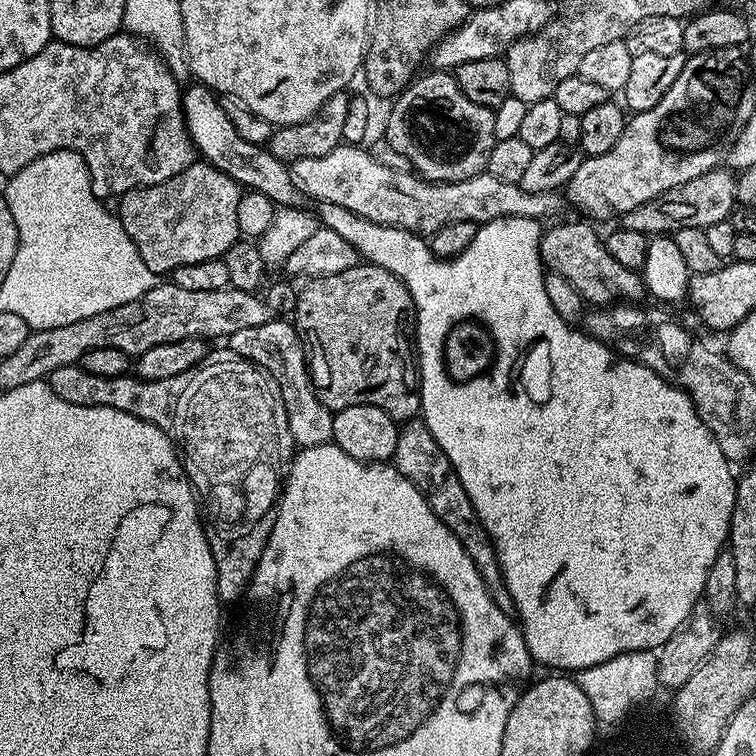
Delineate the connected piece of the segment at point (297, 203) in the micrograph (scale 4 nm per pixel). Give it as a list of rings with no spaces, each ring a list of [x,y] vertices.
[[[199,82],[193,85],[193,88],[183,89],[182,103],[184,125],[188,128],[188,136],[192,139],[197,153],[207,163],[230,174],[230,178],[237,180],[245,189],[266,194],[266,198],[270,198],[273,204],[284,208],[301,207],[305,203],[306,196],[294,183],[289,165],[279,160],[274,153],[268,151],[267,147],[254,142],[246,142],[227,117],[220,105],[217,93]]]

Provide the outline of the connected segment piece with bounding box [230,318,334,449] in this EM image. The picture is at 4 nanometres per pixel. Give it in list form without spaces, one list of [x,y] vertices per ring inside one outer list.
[[[275,318],[265,325],[238,330],[230,337],[230,348],[242,360],[248,360],[257,368],[263,368],[274,378],[286,406],[286,418],[290,426],[292,443],[297,449],[313,448],[332,443],[334,413],[318,398],[312,385],[312,374],[308,370],[306,345],[295,323],[284,318]]]

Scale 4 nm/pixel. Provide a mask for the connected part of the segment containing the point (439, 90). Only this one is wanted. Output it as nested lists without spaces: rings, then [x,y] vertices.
[[[428,70],[423,74],[417,75],[413,79],[412,83],[400,93],[399,96],[395,97],[394,103],[396,104],[392,108],[392,113],[388,116],[388,125],[382,130],[383,135],[387,137],[390,145],[394,146],[395,150],[398,150],[403,157],[408,158],[412,163],[413,169],[423,179],[430,180],[438,184],[449,184],[450,182],[458,182],[459,180],[465,180],[471,176],[481,175],[488,167],[488,159],[490,158],[490,150],[494,150],[497,138],[494,134],[494,111],[493,109],[487,108],[486,106],[478,106],[478,102],[470,102],[470,98],[466,98],[466,94],[462,94],[462,90],[458,86],[455,75],[448,70]]]

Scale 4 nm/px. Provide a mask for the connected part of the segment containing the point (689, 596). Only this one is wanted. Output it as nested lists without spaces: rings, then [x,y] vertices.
[[[323,202],[319,205],[318,219],[323,227],[342,234],[342,238],[346,238],[346,242],[353,244],[357,253],[367,263],[376,264],[380,268],[390,270],[399,280],[403,280],[405,286],[410,290],[412,307],[414,309],[414,352],[418,357],[418,383],[420,385],[422,421],[424,420],[425,426],[428,427],[425,428],[427,435],[436,439],[436,447],[441,448],[446,454],[450,468],[456,471],[453,472],[455,479],[460,480],[466,490],[466,494],[470,494],[470,502],[474,502],[476,516],[482,522],[482,526],[488,532],[490,539],[495,543],[498,562],[504,571],[504,584],[510,590],[510,598],[514,598],[515,615],[518,617],[519,627],[524,633],[524,641],[533,661],[537,665],[545,664],[548,670],[567,670],[569,673],[575,674],[581,672],[583,668],[598,666],[610,658],[621,656],[627,652],[646,652],[659,649],[664,645],[683,626],[688,615],[694,610],[694,606],[701,603],[704,587],[706,586],[706,574],[710,574],[710,566],[714,566],[714,558],[718,558],[718,554],[725,551],[728,544],[728,531],[730,530],[732,511],[736,501],[737,477],[735,475],[732,476],[733,465],[726,458],[726,454],[722,454],[722,446],[718,446],[714,434],[710,434],[710,430],[702,422],[702,418],[698,414],[692,399],[681,388],[676,387],[672,381],[665,380],[664,377],[659,376],[652,368],[644,367],[643,363],[636,361],[635,364],[632,360],[619,360],[608,349],[611,347],[603,339],[597,338],[595,335],[592,337],[587,336],[584,332],[579,332],[576,326],[560,317],[558,310],[554,310],[554,306],[550,306],[550,298],[546,298],[546,290],[544,289],[546,269],[540,258],[542,224],[539,220],[526,218],[525,216],[503,216],[497,220],[490,220],[487,224],[477,227],[470,246],[466,246],[466,250],[462,250],[462,254],[452,257],[451,260],[442,260],[439,256],[432,253],[429,241],[425,237],[415,232],[407,232],[404,228],[395,228],[389,224],[370,222],[370,218],[362,218],[342,206],[334,206],[334,202]]]

